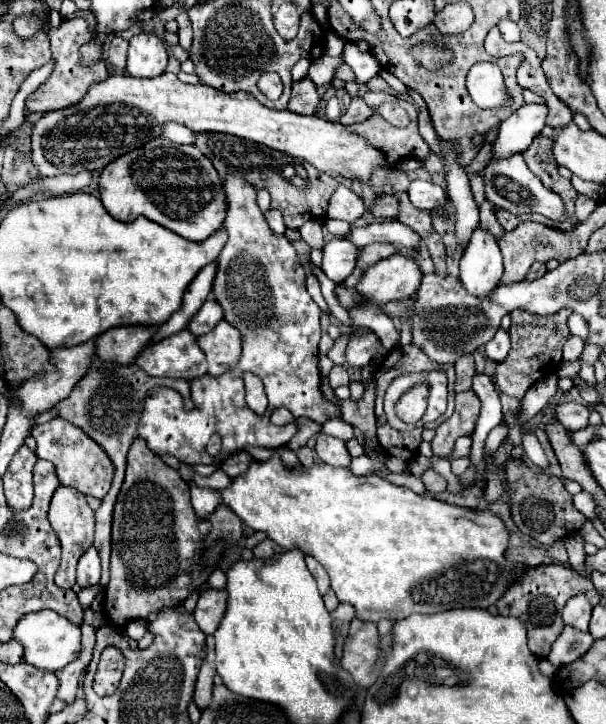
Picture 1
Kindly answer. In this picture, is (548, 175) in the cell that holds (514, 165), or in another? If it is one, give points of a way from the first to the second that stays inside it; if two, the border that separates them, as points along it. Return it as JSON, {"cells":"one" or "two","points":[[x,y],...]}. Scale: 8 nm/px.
{"cells":"two","points":[[522,154],[529,170],[541,180],[545,188],[550,188],[553,192],[561,195],[565,203],[566,219],[562,222],[554,223]]}

